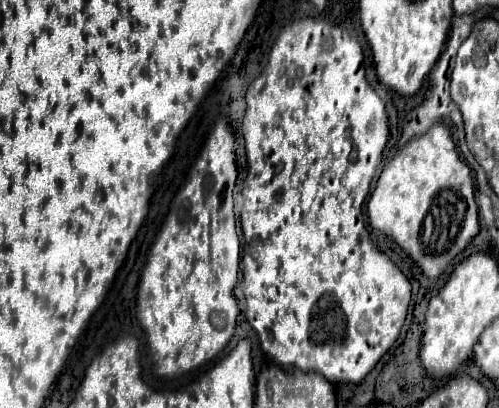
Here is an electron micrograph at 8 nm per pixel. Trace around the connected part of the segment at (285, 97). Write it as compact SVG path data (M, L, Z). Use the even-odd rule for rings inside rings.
M315 22L305 24L297 28L297 32L303 34L289 34L289 26L283 28L271 48L269 62L263 70L263 74L249 86L245 100L247 100L247 112L243 118L243 138L247 148L247 164L249 174L243 182L242 195L244 198L241 210L241 228L243 232L243 292L247 300L247 322L255 328L261 348L265 354L269 354L279 366L283 368L299 368L303 372L319 372L329 382L353 382L359 384L367 372L379 362L379 358L395 344L399 338L401 326L407 316L409 300L411 300L411 284L405 278L405 274L393 264L393 260L379 252L375 242L371 240L371 234L365 228L365 216L363 216L363 202L369 194L371 180L375 176L375 168L381 162L383 148L389 140L389 124L387 124L387 112L383 100L375 94L375 90L369 86L365 78L365 66L363 66L363 50L357 38L353 38L347 30L341 30L335 24L327 22ZM357 150L357 160L351 160L351 152Z

